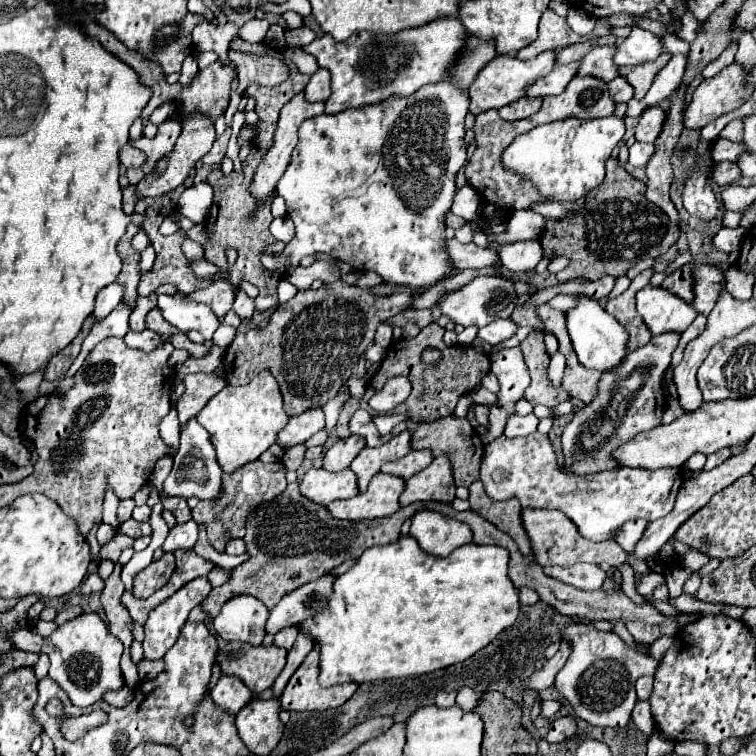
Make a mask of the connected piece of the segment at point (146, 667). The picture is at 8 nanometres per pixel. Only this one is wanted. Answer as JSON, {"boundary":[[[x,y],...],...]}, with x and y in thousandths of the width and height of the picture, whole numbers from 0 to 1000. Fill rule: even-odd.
{"boundary":[[[188,872],[185,880],[183,880],[183,890],[185,890],[185,898],[190,896],[204,896],[206,890],[212,890],[214,885],[214,874],[206,872],[206,874],[196,874],[196,872]]]}

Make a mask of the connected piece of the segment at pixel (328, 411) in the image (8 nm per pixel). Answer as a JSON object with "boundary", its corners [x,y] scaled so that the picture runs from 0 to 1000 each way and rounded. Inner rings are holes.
{"boundary":[[[456,508],[447,522],[427,537],[431,560],[430,566],[434,573],[444,563],[450,544],[463,525],[464,521],[460,509]]]}

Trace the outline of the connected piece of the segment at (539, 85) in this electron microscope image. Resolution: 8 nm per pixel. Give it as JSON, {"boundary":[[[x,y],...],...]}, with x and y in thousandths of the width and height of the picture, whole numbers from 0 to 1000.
{"boundary":[[[767,81],[751,83],[751,86],[735,86],[720,104],[712,104],[698,120],[698,128],[722,128],[722,126],[741,126],[757,102],[762,102],[762,94],[767,91]]]}

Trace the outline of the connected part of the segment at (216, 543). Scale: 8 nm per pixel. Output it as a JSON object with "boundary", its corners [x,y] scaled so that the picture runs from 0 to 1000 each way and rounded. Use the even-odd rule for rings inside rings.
{"boundary":[[[345,608],[333,610],[320,615],[317,620],[307,626],[294,628],[294,649],[287,660],[280,663],[265,663],[262,671],[254,673],[257,689],[270,692],[275,702],[278,721],[294,731],[296,729],[296,705],[304,702],[307,710],[323,710],[323,692],[333,671],[347,668],[349,663],[362,660],[378,647],[378,618],[373,610],[365,612],[347,612]],[[331,660],[331,663],[328,663]]]}

